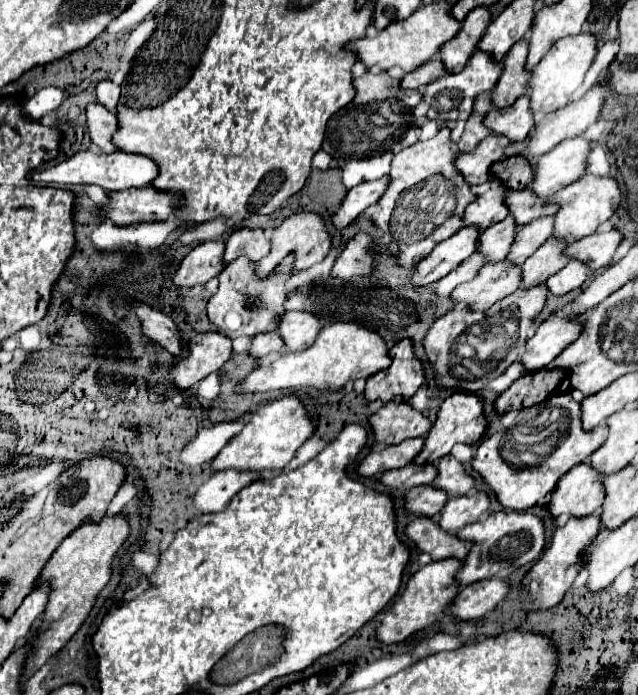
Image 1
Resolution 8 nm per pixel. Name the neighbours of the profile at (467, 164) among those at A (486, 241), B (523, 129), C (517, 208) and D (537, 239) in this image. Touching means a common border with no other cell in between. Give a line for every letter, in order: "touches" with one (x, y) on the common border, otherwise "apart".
A: apart
B: touches (498, 135)
C: apart
D: apart

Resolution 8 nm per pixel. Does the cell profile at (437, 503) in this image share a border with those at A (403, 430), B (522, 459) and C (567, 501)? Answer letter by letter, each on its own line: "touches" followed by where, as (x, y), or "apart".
A: apart
B: apart
C: apart

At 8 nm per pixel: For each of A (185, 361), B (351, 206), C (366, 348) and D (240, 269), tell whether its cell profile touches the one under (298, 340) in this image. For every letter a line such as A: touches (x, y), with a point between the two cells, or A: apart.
A: apart
B: apart
C: touches (309, 345)
D: touches (277, 320)

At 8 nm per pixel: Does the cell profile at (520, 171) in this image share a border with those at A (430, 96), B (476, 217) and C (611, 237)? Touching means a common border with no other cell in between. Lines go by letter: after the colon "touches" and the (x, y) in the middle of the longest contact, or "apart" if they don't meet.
A: apart
B: touches (500, 185)
C: apart

